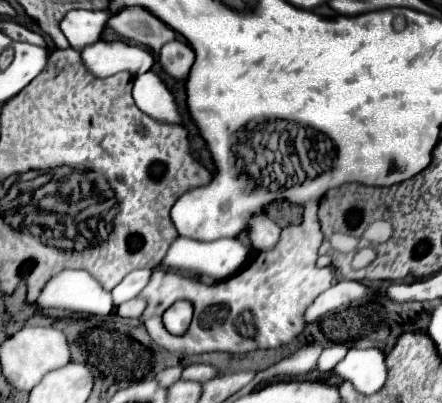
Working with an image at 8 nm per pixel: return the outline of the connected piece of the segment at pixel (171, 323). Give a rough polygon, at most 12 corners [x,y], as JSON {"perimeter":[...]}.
{"perimeter":[[176,302],[164,314],[168,332],[180,336],[192,320],[190,302]]}

